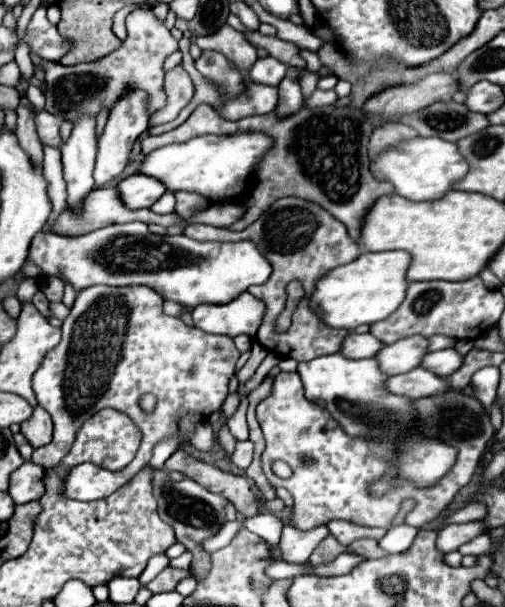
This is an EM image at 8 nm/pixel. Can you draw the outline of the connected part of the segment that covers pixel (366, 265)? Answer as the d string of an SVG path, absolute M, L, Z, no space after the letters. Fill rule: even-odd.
M405 251L361 253L355 261L325 273L325 277L317 281L317 291L313 291L311 297L311 309L317 309L321 321L333 329L353 331L363 323L377 323L389 317L389 313L393 313L405 299L405 289L409 285L405 273L409 261L411 255Z

